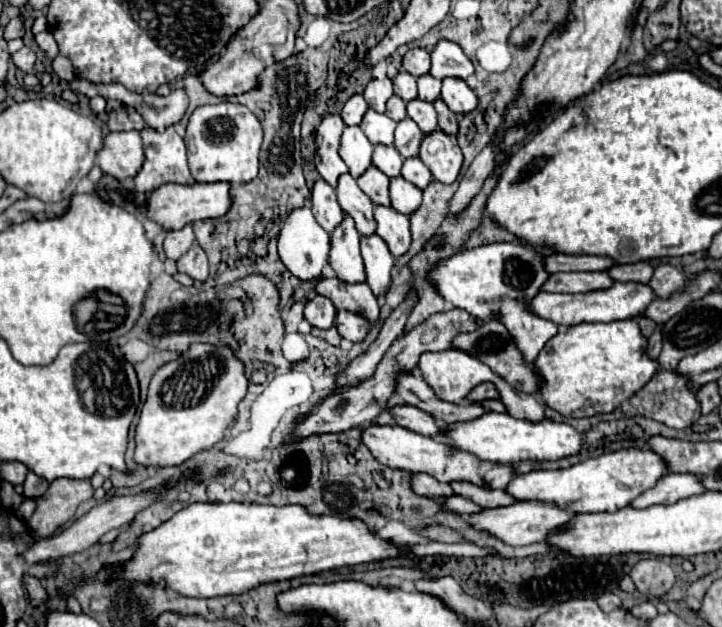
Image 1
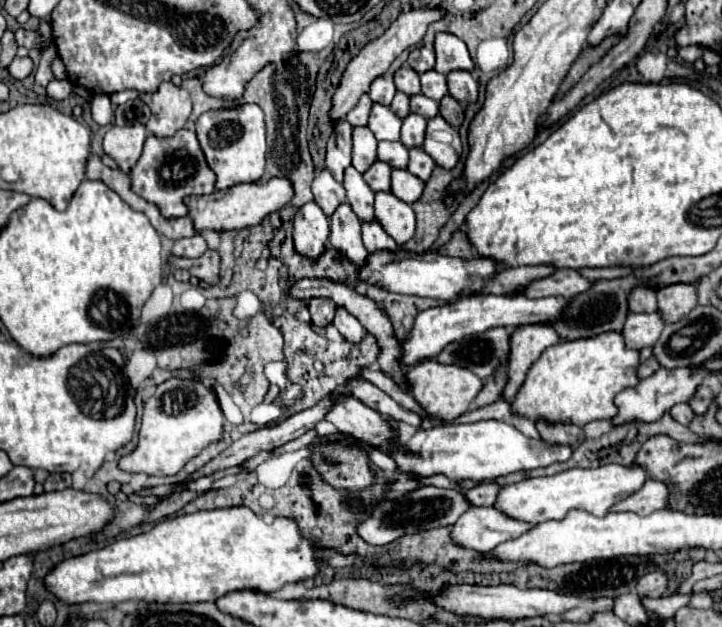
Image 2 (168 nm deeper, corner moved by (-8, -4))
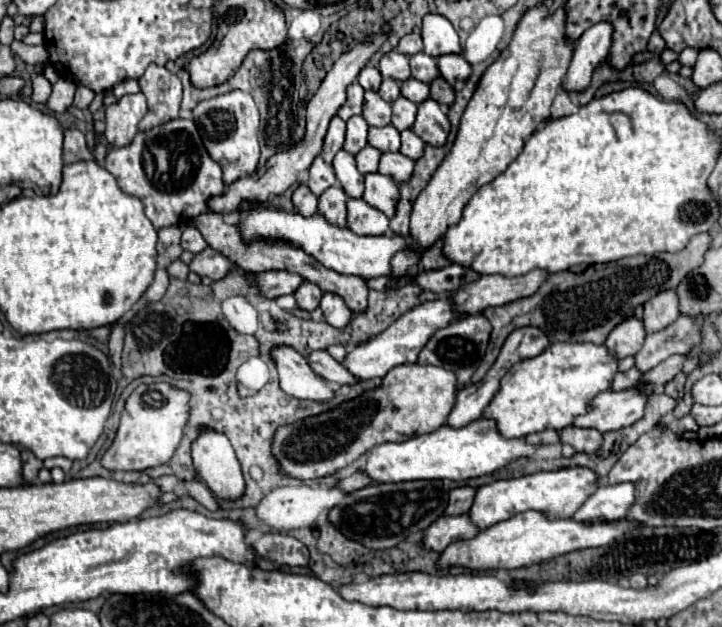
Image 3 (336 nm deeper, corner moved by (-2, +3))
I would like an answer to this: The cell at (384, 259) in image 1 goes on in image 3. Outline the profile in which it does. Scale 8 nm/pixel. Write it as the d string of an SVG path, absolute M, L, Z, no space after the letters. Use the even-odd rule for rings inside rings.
M348 200L348 226L362 236L382 236L388 230L388 218L364 200Z

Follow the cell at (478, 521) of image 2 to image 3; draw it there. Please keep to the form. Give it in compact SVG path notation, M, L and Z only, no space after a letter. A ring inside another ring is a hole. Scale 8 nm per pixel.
M470 514L442 516L428 526L428 530L422 536L422 544L426 546L426 550L442 552L446 546L458 540L474 538L478 534L480 534L480 528L470 520Z

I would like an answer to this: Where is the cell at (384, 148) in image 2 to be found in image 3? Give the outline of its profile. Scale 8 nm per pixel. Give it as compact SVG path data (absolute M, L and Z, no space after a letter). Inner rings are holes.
M394 126L370 128L368 144L380 152L398 152L400 150L400 132Z

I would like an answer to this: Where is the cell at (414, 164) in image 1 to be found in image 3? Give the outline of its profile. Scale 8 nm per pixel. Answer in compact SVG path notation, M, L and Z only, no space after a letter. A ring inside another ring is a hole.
M404 130L402 132L402 148L400 148L400 152L406 154L408 158L418 160L424 154L424 146L426 144L412 130Z

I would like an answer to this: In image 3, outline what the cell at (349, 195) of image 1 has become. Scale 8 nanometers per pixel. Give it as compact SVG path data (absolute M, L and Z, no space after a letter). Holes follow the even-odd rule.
M340 150L334 156L332 166L334 166L336 178L340 180L346 196L348 198L362 198L362 194L364 194L364 176L358 172L354 156L348 154L346 150Z

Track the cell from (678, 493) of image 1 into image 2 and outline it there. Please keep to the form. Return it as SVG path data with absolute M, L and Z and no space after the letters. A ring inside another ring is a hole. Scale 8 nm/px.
M646 481L636 493L612 505L612 511L632 511L648 515L668 505L668 487L660 481Z

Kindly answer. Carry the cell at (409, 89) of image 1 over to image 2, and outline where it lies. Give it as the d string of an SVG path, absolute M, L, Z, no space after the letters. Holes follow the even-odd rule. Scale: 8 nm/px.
M404 65L394 73L394 85L398 91L406 95L418 95L420 93L420 79L418 73L412 71L412 67Z

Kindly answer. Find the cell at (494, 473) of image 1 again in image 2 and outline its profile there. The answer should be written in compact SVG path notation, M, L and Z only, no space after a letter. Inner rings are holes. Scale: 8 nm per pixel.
M484 481L484 483L476 485L474 489L466 491L466 493L464 493L464 499L466 499L470 505L476 505L476 507L490 507L490 505L494 505L494 501L496 501L498 489L500 489L500 487L498 487L496 483Z

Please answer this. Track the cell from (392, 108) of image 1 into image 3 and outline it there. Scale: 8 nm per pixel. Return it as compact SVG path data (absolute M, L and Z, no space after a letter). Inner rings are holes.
M384 78L378 94L380 94L388 104L392 104L394 100L400 98L400 84L398 84L396 80L392 80L392 78Z

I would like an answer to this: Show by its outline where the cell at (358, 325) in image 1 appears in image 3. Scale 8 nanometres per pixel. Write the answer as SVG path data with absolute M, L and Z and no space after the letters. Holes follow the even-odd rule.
M324 294L322 302L320 302L320 308L326 316L326 322L334 328L342 328L342 326L348 326L350 318L352 318L352 312L350 308L344 304L344 300L336 294Z

